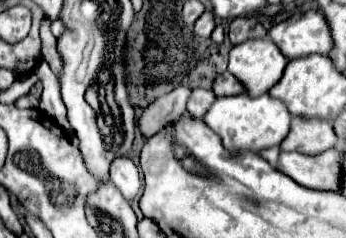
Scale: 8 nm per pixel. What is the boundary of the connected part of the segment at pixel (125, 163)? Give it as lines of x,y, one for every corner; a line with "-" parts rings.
119,156
111,164
111,182
119,188
125,200
131,200
141,190
141,176
139,168
125,156

